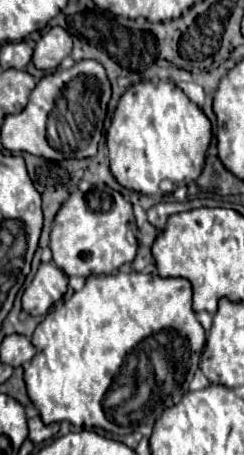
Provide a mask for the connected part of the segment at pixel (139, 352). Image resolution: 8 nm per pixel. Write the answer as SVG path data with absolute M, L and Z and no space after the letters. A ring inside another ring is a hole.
M113 273L113 275L89 275L89 277L81 277L81 275L69 277L67 275L67 277L68 290L64 298L67 299L72 295L73 297L69 301L63 301L61 305L53 307L49 311L49 315L45 317L45 321L37 325L37 329L31 337L31 343L37 349L37 355L25 367L25 385L27 385L27 393L29 393L31 403L39 411L45 425L69 421L75 427L103 429L103 431L113 433L113 435L129 435L137 427L143 427L143 425L151 427L153 421L167 407L177 405L181 401L183 393L189 391L189 382L194 377L191 375L194 375L195 369L201 361L201 351L205 347L205 329L201 327L201 323L195 317L195 311L191 309L191 283L187 279L163 279L159 275L145 275L145 273Z

